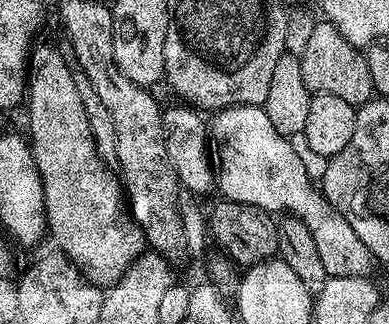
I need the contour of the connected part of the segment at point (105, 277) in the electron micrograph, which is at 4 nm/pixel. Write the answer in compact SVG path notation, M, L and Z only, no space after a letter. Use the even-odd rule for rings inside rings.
M38 46L29 54L29 93L25 107L31 125L31 155L43 181L49 234L55 237L59 245L56 247L92 282L110 284L127 271L138 254L144 253L143 229L131 216L116 171L95 151L85 104L77 96L72 63L63 59L61 51Z

